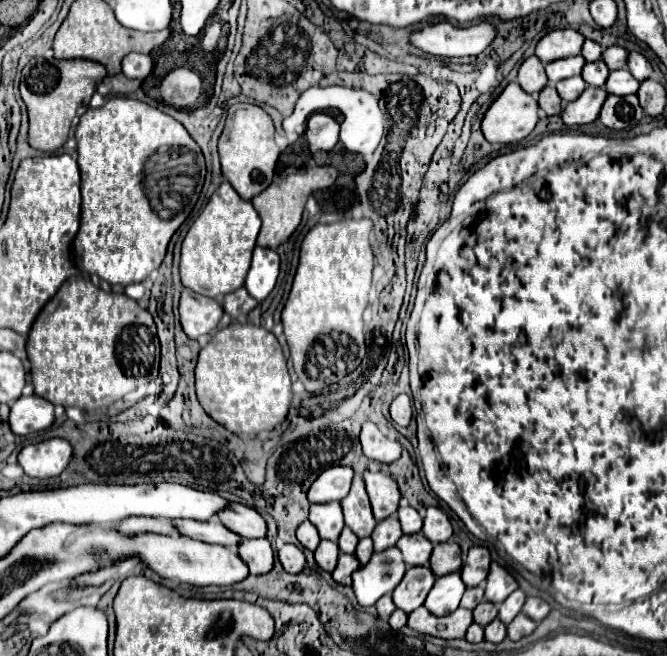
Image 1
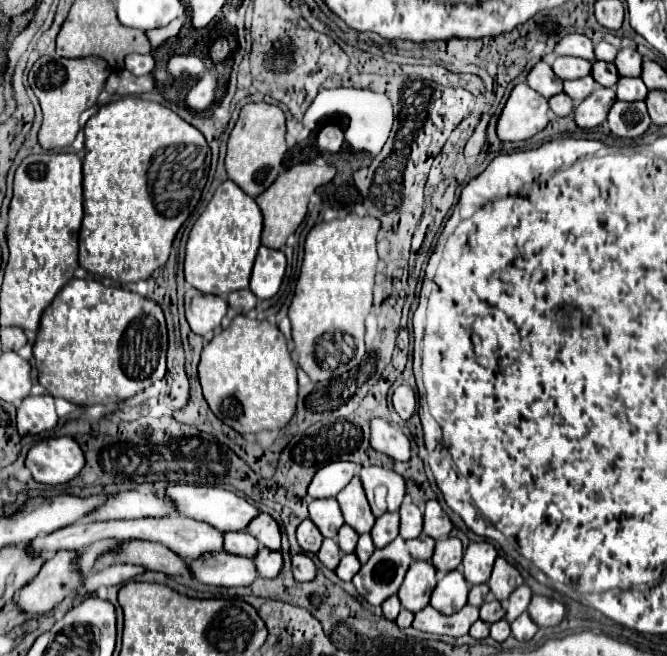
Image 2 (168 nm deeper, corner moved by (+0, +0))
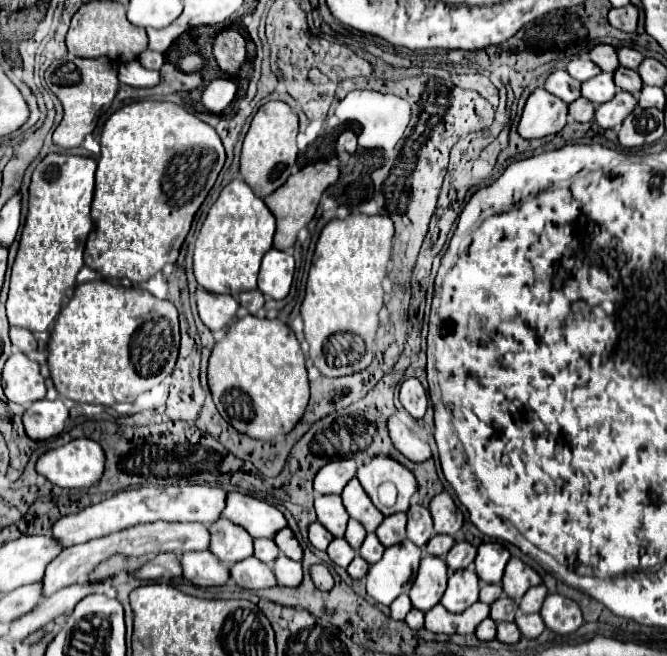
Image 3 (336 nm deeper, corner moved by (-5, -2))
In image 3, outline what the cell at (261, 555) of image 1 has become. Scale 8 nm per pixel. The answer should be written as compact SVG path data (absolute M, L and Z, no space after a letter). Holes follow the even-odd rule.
M281 555L275 561L273 573L275 573L279 585L285 585L285 587L297 587L303 581L303 567L285 555Z

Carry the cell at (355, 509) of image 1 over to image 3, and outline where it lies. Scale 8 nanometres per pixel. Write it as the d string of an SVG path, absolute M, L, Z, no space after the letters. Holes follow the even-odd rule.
M353 477L345 485L341 497L343 497L343 505L349 513L349 517L357 519L365 527L367 533L373 533L381 525L385 515L377 513L377 507L369 501L369 495L361 489L361 483L357 481L357 477Z

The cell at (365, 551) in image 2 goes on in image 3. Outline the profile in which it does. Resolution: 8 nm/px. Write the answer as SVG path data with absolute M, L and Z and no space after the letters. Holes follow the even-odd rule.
M367 533L365 541L363 541L361 549L359 549L359 555L361 555L369 565L373 565L373 563L377 563L377 561L383 557L383 551L385 551L385 547L379 543L377 535L375 535L375 533Z

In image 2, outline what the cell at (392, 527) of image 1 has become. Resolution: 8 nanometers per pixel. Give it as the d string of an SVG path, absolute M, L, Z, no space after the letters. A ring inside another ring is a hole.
M384 513L382 517L376 519L376 525L372 527L372 541L374 545L386 547L388 543L392 543L398 537L398 513Z

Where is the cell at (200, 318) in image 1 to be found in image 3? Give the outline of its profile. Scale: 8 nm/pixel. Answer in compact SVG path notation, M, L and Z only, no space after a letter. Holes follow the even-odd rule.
M197 289L199 317L211 331L223 329L235 317L239 303L231 295L215 295L205 289Z

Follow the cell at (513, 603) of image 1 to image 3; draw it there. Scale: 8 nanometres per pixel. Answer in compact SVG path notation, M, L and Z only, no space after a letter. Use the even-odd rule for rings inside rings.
M545 585L531 587L531 589L523 595L519 607L521 607L523 613L537 613L537 611L541 609L545 597L547 597L547 587L545 587Z

